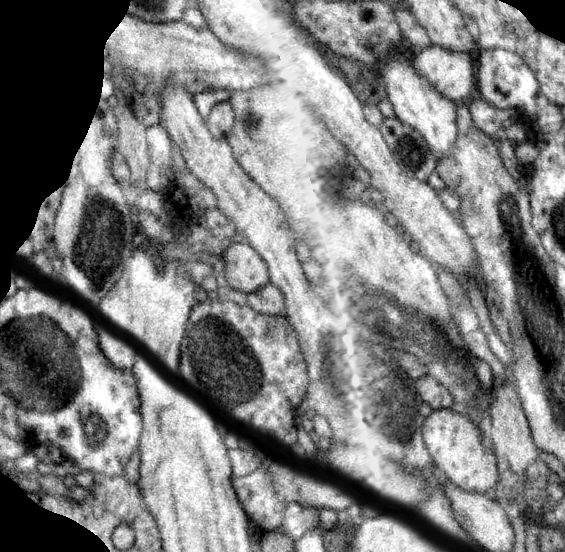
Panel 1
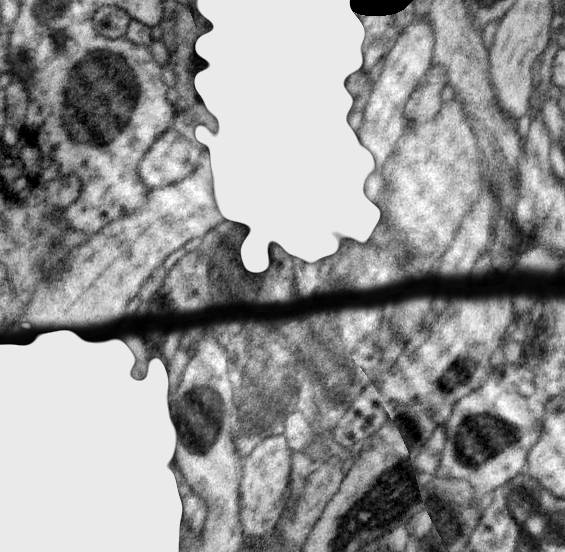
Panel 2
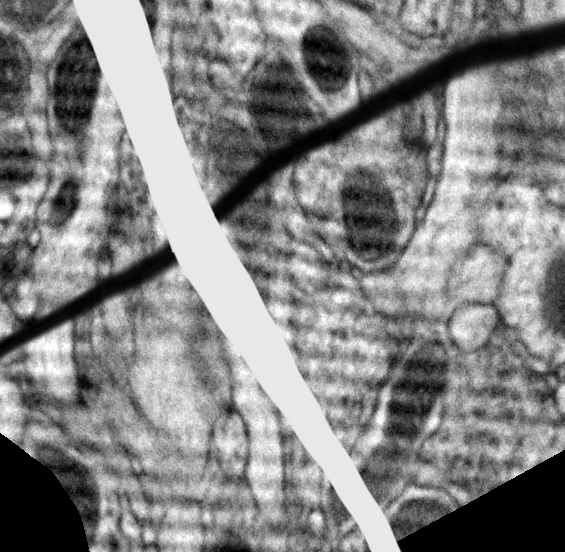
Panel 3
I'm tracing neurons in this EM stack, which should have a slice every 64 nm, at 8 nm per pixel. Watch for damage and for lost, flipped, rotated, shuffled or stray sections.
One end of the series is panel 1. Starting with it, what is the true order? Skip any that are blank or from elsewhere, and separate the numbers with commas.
1, 2, 3

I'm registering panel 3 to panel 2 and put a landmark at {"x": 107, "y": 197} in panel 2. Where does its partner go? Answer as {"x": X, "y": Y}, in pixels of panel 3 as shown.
{"x": 519, "y": 210}

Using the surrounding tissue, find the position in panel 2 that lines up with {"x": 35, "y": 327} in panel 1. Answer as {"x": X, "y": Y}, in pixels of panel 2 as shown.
{"x": 126, "y": 83}

